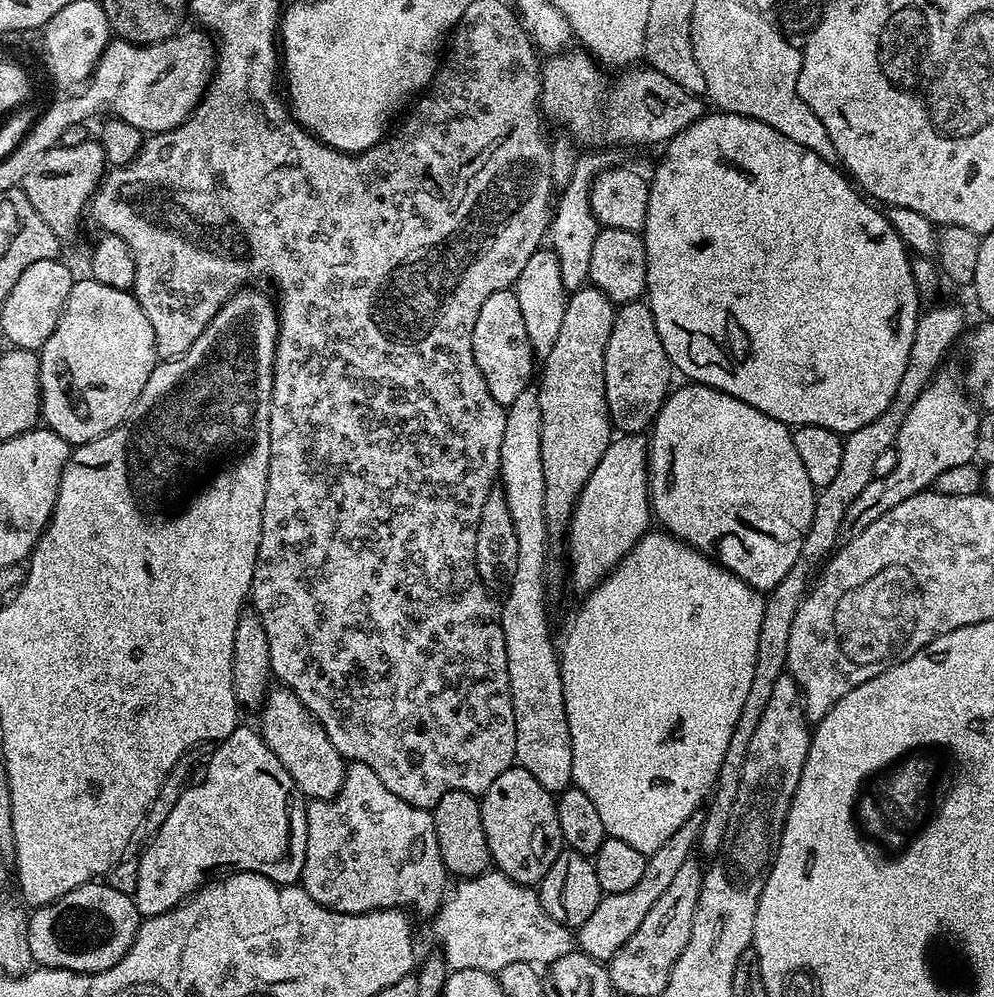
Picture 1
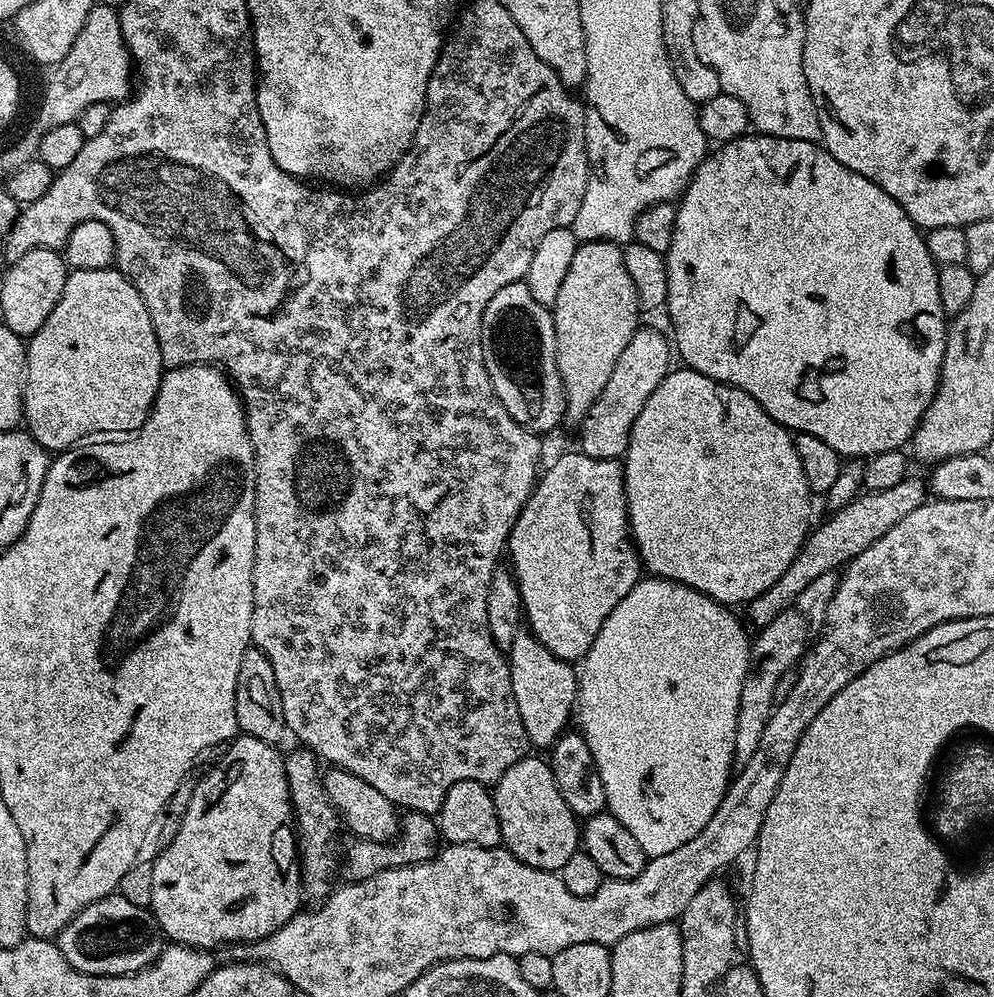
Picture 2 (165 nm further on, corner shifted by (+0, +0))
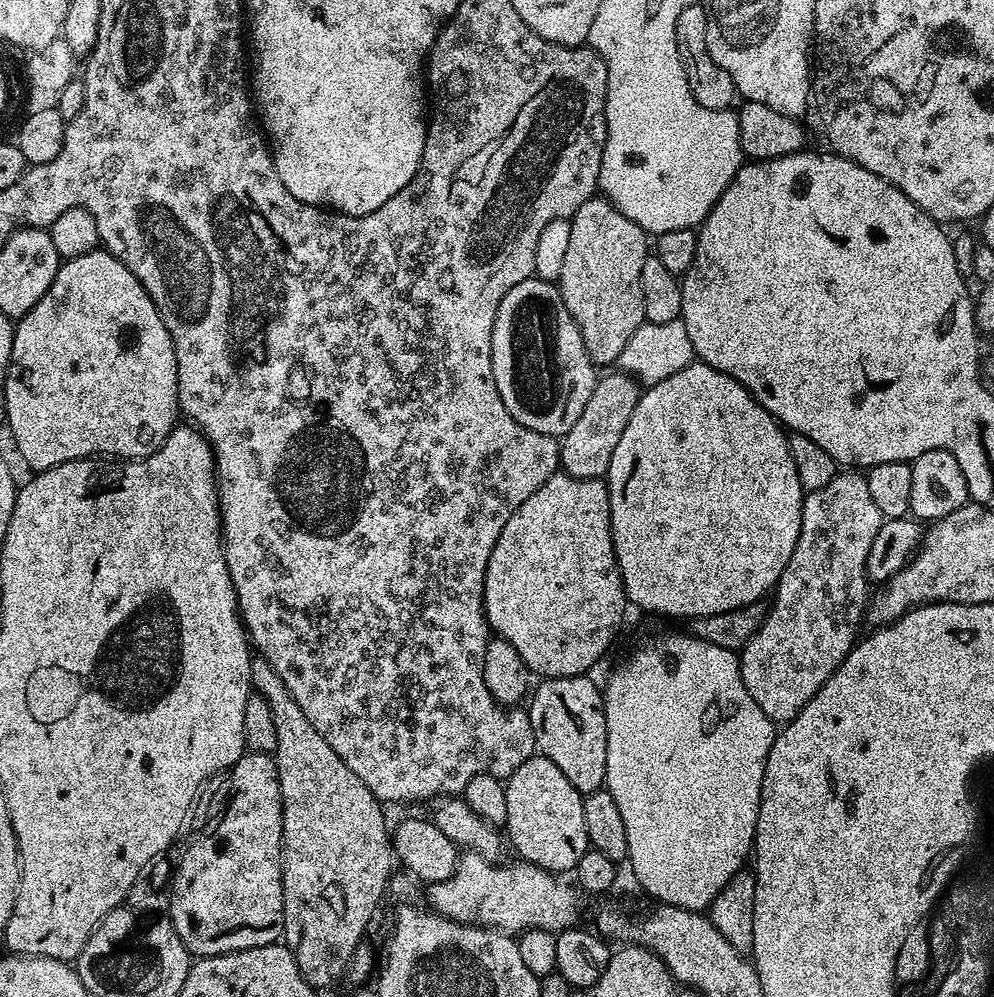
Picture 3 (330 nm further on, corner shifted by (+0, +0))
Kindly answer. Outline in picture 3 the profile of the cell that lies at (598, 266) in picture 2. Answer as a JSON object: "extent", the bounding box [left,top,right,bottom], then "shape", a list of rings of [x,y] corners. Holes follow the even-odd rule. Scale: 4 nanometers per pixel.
{"extent":[558,194,650,366],"shape":[[[600,194],[582,202],[582,206],[578,206],[578,210],[570,219],[570,242],[558,281],[560,297],[582,334],[582,342],[586,342],[586,350],[592,363],[597,366],[615,365],[627,342],[645,321],[640,279],[642,262],[646,262],[650,255],[650,236],[642,230],[642,226],[638,226],[638,222],[630,222],[626,214],[622,214]]]}

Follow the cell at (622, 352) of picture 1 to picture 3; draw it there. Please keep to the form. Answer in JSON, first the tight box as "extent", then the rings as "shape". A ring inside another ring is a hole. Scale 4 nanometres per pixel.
{"extent":[559,370,641,480],"shape":[[[623,370],[612,371],[616,372],[597,379],[594,394],[590,394],[590,402],[586,402],[586,410],[582,410],[578,422],[574,422],[559,441],[560,468],[574,478],[598,480],[609,475],[610,458],[614,458],[622,430],[626,430],[626,422],[630,422],[630,414],[634,414],[634,406],[640,401],[641,385]]]}

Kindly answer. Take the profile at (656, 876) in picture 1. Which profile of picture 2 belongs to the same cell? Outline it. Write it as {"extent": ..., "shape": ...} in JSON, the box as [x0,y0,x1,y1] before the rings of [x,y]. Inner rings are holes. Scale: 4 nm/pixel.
{"extent":[733,571,841,766],"shape":[[[839,571],[818,574],[798,598],[770,626],[759,629],[751,641],[752,653],[748,659],[746,682],[742,682],[742,698],[738,702],[738,726],[734,726],[734,758],[733,765],[743,766],[750,762],[754,750],[758,750],[758,742],[762,733],[766,731],[766,722],[770,722],[772,709],[778,703],[778,693],[781,691],[780,683],[788,671],[799,665],[804,659],[805,652],[824,630],[828,623],[828,607],[840,585],[841,573]]]}

